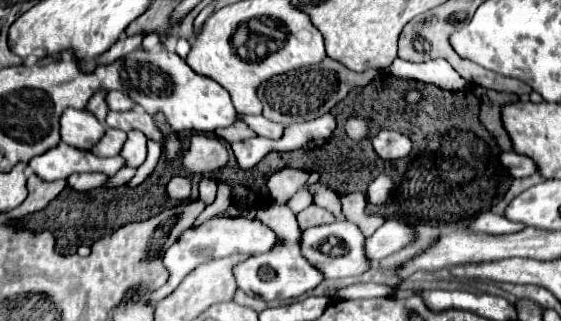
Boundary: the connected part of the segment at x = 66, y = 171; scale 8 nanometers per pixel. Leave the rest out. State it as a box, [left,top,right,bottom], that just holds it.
[31,143,123,181]

